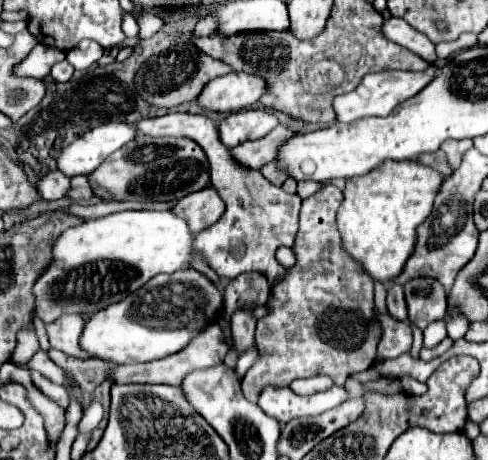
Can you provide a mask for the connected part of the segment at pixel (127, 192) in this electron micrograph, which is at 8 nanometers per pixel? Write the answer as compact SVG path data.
M138 136L116 150L96 172L88 174L94 194L102 200L138 200L138 202L168 202L180 200L196 190L202 190L210 180L208 160L200 146L188 138L152 138Z

